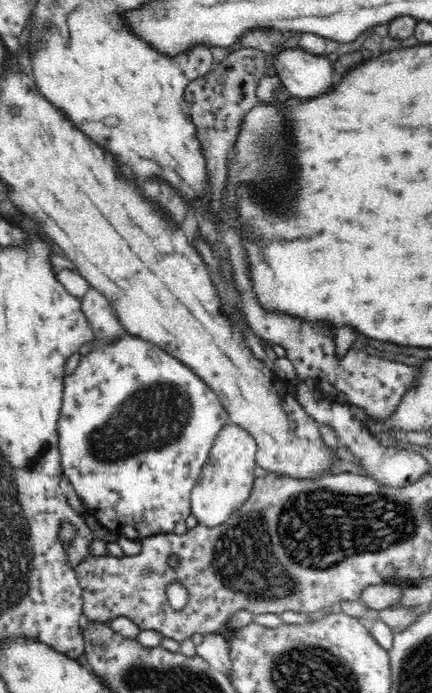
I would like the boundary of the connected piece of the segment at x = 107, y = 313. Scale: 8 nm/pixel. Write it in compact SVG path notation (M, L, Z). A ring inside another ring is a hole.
M90 286L88 292L80 299L80 310L86 316L88 329L92 329L93 340L88 340L91 346L114 343L128 335L108 299L94 287Z

